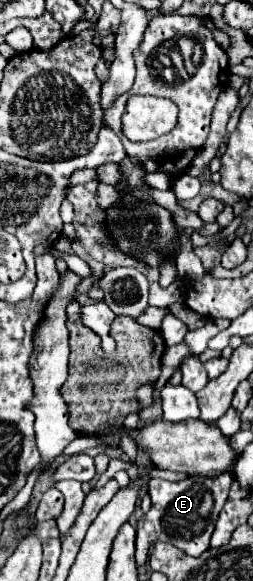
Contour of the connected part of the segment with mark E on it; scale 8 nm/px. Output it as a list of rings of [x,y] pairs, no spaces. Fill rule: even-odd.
[[[226,472],[218,478],[184,478],[180,482],[168,480],[150,480],[148,492],[152,498],[152,508],[146,516],[140,518],[140,526],[136,528],[136,564],[146,562],[146,554],[150,544],[156,540],[166,540],[178,548],[182,548],[190,556],[200,556],[210,546],[210,536],[214,532],[218,514],[228,498],[230,484],[234,482],[234,474]]]

